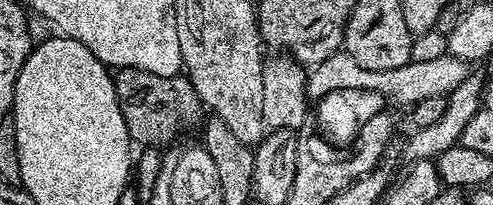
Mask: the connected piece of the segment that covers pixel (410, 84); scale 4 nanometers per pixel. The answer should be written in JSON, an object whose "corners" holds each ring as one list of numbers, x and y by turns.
{"corners":[[340,50,308,73,306,95,310,99,318,100,335,89,369,89,381,93,390,101,395,100,401,104,413,106,423,98,437,95,447,96,463,82,468,73,468,63,464,59,456,58,449,53,432,61,409,61,407,65,400,68,373,70,364,69,352,56]]}

